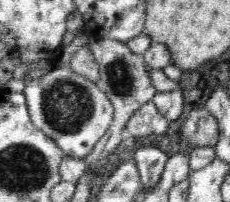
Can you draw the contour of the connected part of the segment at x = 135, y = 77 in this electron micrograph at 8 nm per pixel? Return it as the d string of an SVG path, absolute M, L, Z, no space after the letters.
M91 36L87 45L93 53L99 68L99 83L96 85L100 90L105 91L105 95L109 97L114 109L114 120L112 120L106 136L102 137L94 150L83 158L85 170L90 170L92 174L98 175L99 170L108 161L109 156L114 153L121 143L122 133L126 128L127 121L138 109L146 103L152 102L157 91L152 86L150 71L143 54L134 53L128 48L128 44L113 39Z

